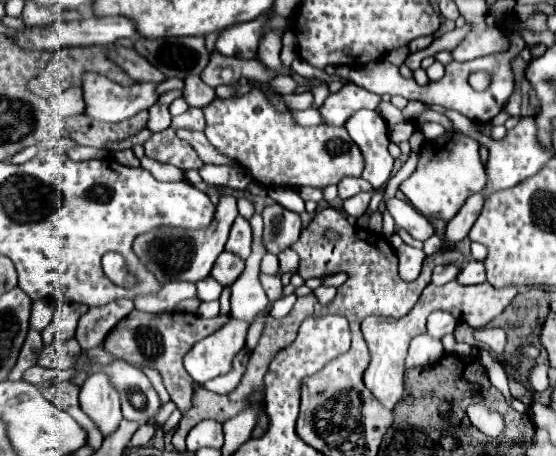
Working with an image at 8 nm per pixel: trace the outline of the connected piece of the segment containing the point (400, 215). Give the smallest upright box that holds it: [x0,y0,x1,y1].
[386,197,434,241]

